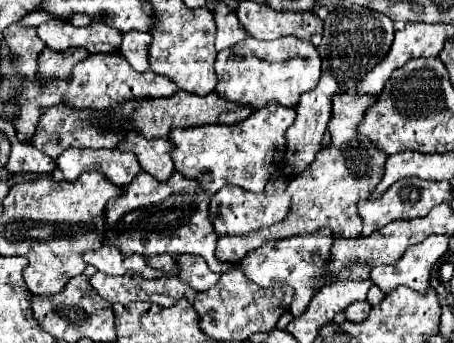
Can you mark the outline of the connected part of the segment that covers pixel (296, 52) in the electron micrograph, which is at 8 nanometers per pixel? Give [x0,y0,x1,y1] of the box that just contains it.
[216,37,320,109]

